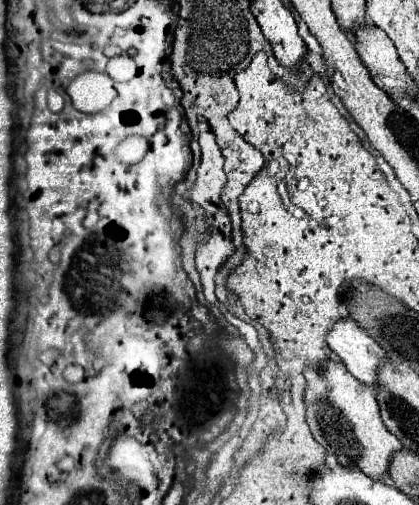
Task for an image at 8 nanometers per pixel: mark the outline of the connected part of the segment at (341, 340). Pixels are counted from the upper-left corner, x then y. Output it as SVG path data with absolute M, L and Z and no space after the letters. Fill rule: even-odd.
M339 319L333 323L333 327L327 333L327 345L333 353L339 355L339 359L345 363L347 371L357 377L359 381L363 381L365 385L377 389L377 367L381 367L385 363L385 351L381 349L381 345L369 337L353 319Z

